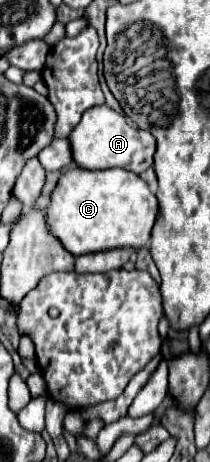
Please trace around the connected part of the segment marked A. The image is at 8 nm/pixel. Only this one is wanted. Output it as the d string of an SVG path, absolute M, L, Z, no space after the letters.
M107 105L91 107L83 113L83 119L69 135L73 159L79 167L85 169L107 169L107 167L121 167L133 173L143 173L153 165L155 155L155 137L149 131L131 127L123 115L109 109Z

